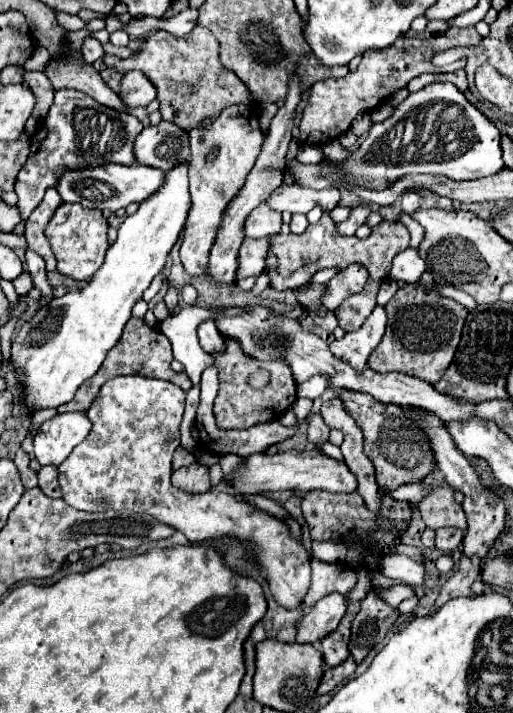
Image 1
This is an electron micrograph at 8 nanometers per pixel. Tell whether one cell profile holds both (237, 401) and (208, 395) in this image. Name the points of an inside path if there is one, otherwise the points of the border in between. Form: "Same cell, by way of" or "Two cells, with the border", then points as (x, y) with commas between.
Two cells, with the border (217, 369), (219, 377), (219, 389), (218, 396), (214, 401), (213, 412), (217, 424), (220, 426)

